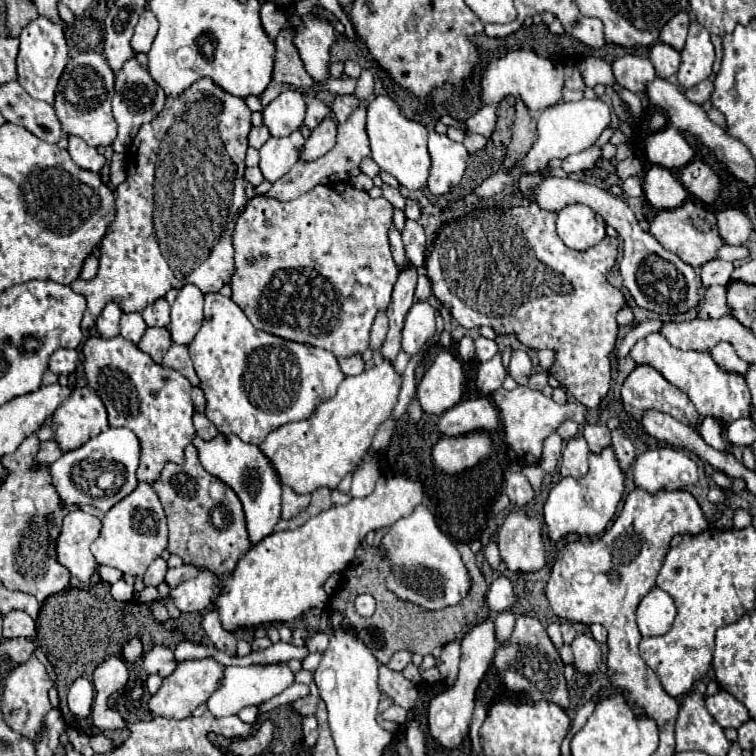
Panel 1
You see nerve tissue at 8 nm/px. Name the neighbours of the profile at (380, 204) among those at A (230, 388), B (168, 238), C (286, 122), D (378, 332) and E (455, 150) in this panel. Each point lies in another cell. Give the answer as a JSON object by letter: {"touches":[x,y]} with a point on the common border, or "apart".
{"A":{"touches":[278,335]},"B":{"touches":[232,240]},"C":"apart","D":{"touches":[371,325]},"E":"apart"}

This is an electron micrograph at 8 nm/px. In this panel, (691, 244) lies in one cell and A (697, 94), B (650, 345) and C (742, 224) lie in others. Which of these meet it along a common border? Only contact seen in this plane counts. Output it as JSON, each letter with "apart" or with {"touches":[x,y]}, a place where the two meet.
{"A":"apart","B":"apart","C":{"touches":[718,230]}}

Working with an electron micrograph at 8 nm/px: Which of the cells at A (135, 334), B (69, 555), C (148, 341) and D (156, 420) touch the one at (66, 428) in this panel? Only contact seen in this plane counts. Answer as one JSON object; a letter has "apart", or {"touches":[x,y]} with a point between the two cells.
{"A":"apart","B":"apart","C":"apart","D":{"touches":[102,403]}}

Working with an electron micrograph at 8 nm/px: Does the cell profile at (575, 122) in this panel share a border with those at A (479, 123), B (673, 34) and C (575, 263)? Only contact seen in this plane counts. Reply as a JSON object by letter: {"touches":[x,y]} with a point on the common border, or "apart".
{"A":"apart","B":"apart","C":"apart"}

